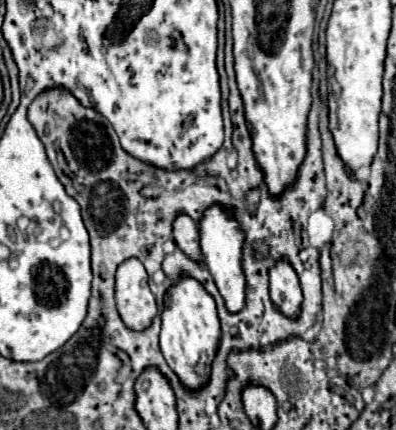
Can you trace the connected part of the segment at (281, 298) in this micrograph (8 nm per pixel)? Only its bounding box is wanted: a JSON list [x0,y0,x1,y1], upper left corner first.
[269,259,303,317]

